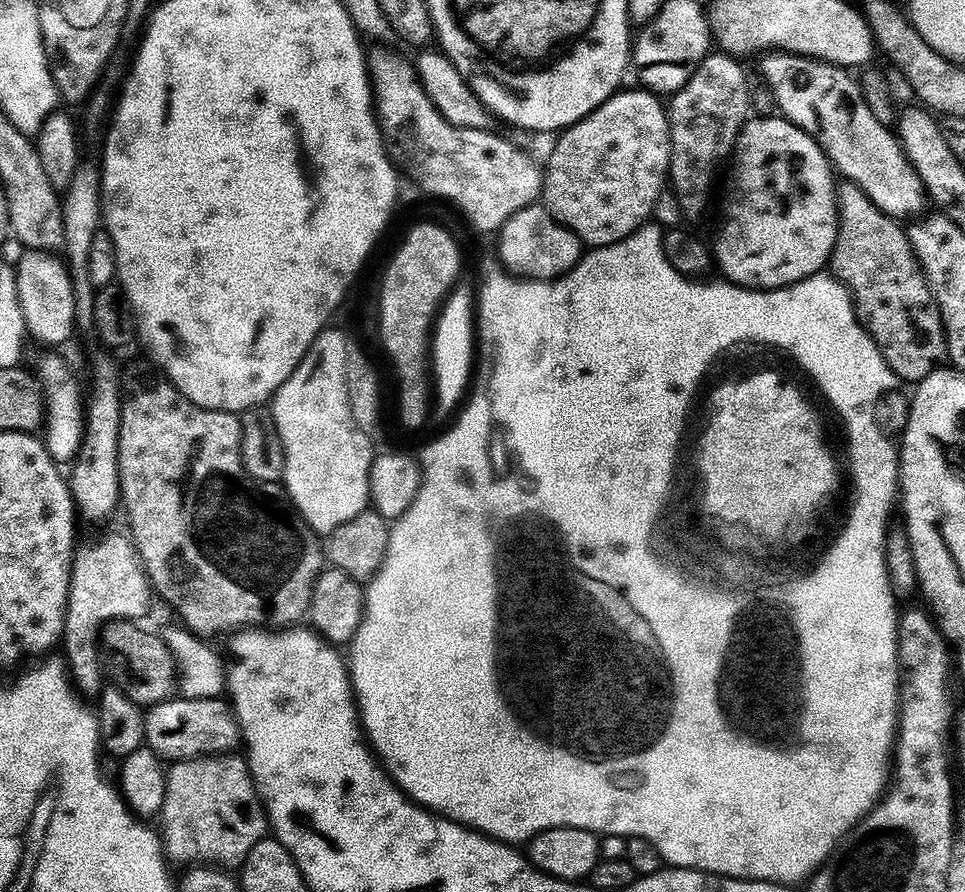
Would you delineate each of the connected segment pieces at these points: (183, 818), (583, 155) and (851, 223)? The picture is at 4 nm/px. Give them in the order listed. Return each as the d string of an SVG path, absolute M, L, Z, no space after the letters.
M236 754L200 756L197 760L175 761L167 769L165 802L158 817L158 832L162 837L165 857L173 865L219 866L224 870L236 870L243 865L250 850L254 850L254 846L269 835L270 825L268 813L264 811L264 801L256 791L247 759L240 757L239 760L238 757Z
M647 90L624 91L617 91L603 106L557 139L561 140L544 172L543 203L559 224L576 232L580 241L592 250L622 242L630 233L644 227L670 180L672 126L665 101Z
M841 183L836 190L836 201L840 211L840 229L838 242L832 251L830 272L845 288L868 284L868 280L920 280L924 277L924 268L914 254L907 231L903 227L900 229L899 219L886 215L881 208L874 206L872 199L857 184Z

